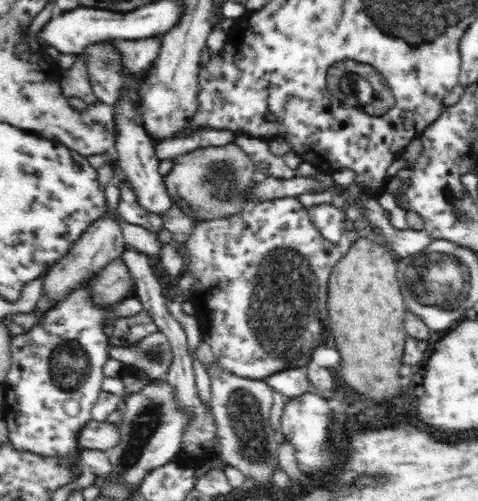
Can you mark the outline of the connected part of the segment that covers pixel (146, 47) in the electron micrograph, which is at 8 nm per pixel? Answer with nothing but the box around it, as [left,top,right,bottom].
[111,35,161,75]

